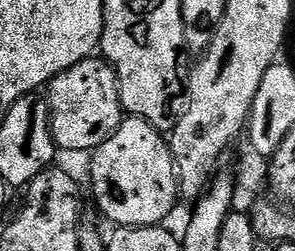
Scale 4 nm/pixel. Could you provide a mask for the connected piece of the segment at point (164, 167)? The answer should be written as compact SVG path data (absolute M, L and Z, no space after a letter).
M127 116L122 126L100 148L93 150L93 157L90 185L94 188L94 201L99 211L111 221L111 226L142 229L146 225L162 225L165 217L173 211L174 204L180 201L178 175L167 138L144 119Z

